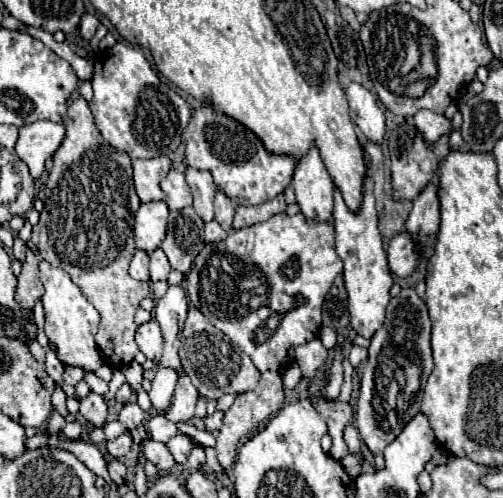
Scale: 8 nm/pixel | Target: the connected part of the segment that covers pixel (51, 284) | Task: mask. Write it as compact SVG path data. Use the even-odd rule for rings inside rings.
M41 263L41 281L45 287L43 305L45 305L45 335L51 341L51 347L57 359L63 365L77 367L101 367L103 357L95 343L95 333L99 325L97 309L83 297L81 289L69 279L63 269L57 269L49 263Z

